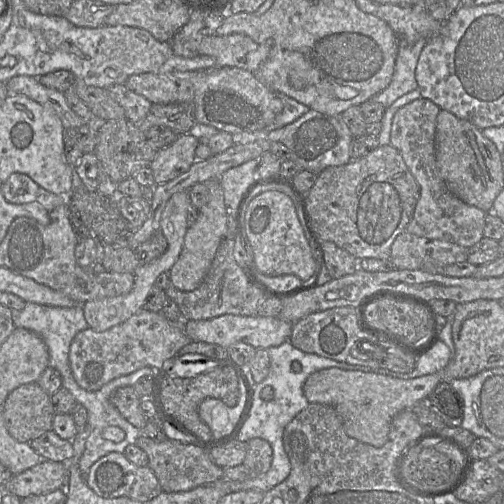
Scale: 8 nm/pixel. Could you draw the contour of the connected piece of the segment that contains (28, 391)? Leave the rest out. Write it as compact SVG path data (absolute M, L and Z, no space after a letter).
M37 382L14 389L8 395L3 410L10 435L26 443L52 430L55 414L51 396Z

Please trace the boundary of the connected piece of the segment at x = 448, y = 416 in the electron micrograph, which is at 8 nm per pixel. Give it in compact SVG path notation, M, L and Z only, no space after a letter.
M442 380L428 395L428 402L440 415L447 427L461 426L464 418L464 402L451 380Z

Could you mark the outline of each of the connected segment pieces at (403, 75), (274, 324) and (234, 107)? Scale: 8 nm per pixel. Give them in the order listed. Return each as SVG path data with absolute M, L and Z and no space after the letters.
M399 39L391 82L384 90L373 96L385 108L390 106L400 96L418 88L415 70L420 53L427 41L420 39L414 44L408 44Z
M225 314L207 320L183 321L181 326L193 342L216 344L226 349L234 343L244 342L255 348L268 349L289 341L293 323L282 320L278 316L263 317L257 314L252 316Z
M237 67L135 74L124 84L133 92L147 98L152 104L192 104L196 122L233 135L265 129L283 107L280 98L258 78L257 74Z

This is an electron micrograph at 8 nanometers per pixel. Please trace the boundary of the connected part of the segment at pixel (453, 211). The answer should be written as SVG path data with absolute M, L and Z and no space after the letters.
M420 97L400 107L392 119L390 145L399 151L420 188L419 199L406 231L470 248L484 237L486 212L454 196L439 174L435 155L435 130L439 111L440 107L434 102Z

